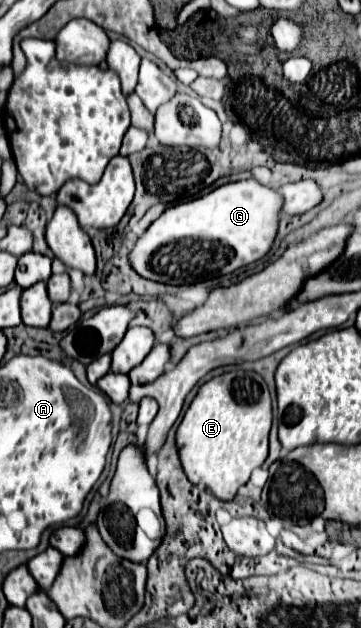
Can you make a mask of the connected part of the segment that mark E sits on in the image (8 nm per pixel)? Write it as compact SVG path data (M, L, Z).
M230 371L206 381L190 403L178 433L176 445L182 467L194 485L206 485L222 501L234 499L236 491L248 483L252 471L268 457L268 433L272 427L272 399L266 381L256 371Z

